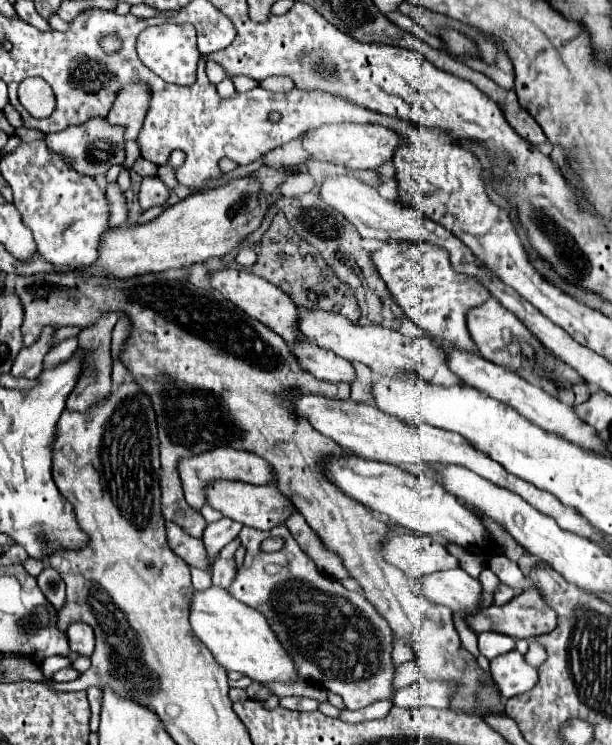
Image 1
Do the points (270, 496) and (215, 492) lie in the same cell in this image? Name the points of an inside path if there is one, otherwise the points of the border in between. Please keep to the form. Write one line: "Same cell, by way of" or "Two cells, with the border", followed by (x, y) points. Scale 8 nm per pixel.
Same cell, by way of (242, 494)

